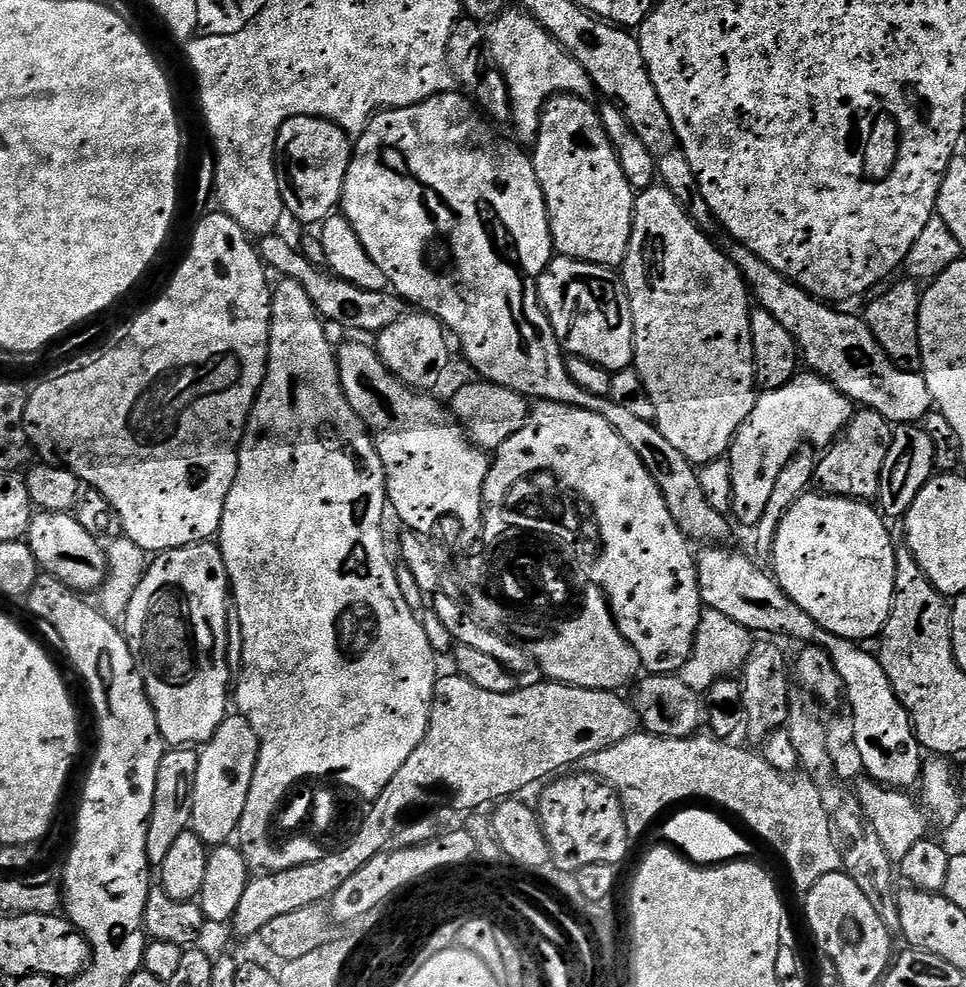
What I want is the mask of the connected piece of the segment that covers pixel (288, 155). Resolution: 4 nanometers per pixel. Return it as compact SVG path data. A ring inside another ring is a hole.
M295 116L284 123L276 139L276 173L289 217L316 226L337 211L353 147L348 133L320 116Z

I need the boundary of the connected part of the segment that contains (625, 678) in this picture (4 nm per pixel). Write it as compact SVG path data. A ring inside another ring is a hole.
M592 583L584 596L584 612L580 620L568 624L560 636L544 640L544 644L530 650L535 667L545 672L549 681L558 684L573 684L575 688L589 688L603 692L624 690L628 683L641 675L642 665L634 646L622 638L612 620L612 609L608 607L608 597L599 583Z

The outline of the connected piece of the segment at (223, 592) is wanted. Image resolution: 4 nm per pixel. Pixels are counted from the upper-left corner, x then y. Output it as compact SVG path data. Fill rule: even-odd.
M205 542L203 544L191 544L175 548L169 552L161 552L155 557L156 560L147 565L146 571L138 590L134 590L134 598L130 598L130 606L122 617L122 631L128 639L130 654L136 663L136 669L140 671L141 678L144 679L144 689L148 692L148 697L152 703L152 709L158 722L158 730L162 734L165 745L168 746L204 746L209 740L214 738L215 732L225 717L230 712L230 685L234 680L234 672L228 669L228 620L230 624L230 585L228 583L228 571L226 562L220 553L219 543Z

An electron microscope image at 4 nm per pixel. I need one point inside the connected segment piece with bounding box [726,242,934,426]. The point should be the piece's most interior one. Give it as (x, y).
(840, 348)

